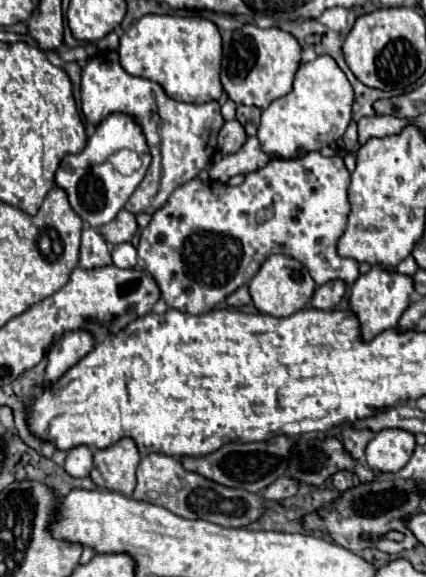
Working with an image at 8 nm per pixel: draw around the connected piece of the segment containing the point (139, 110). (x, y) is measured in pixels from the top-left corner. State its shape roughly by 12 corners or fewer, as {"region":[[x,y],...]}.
{"region":[[116,51],[82,69],[82,113],[140,123],[158,183],[126,203],[154,215],[204,171],[224,125],[216,101],[178,103],[128,75]]}

